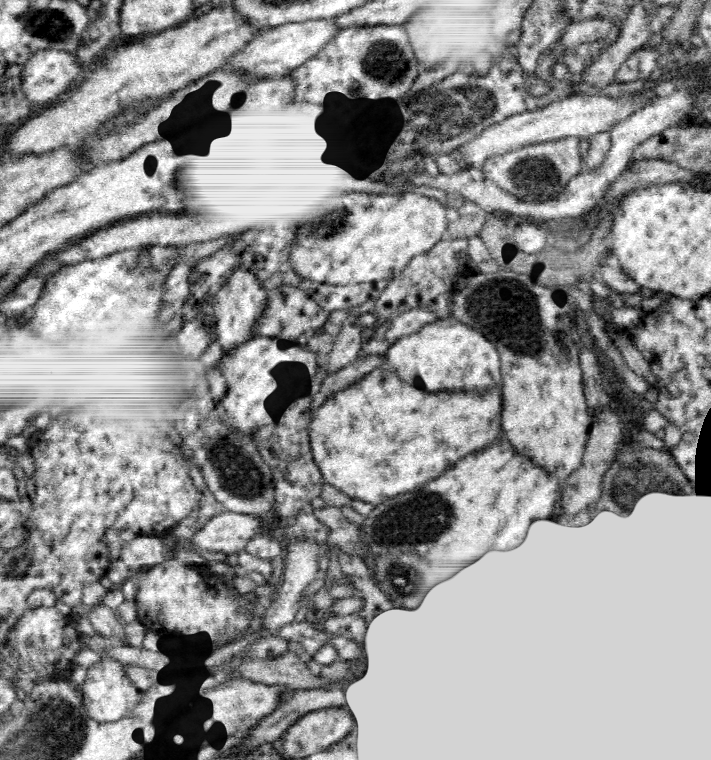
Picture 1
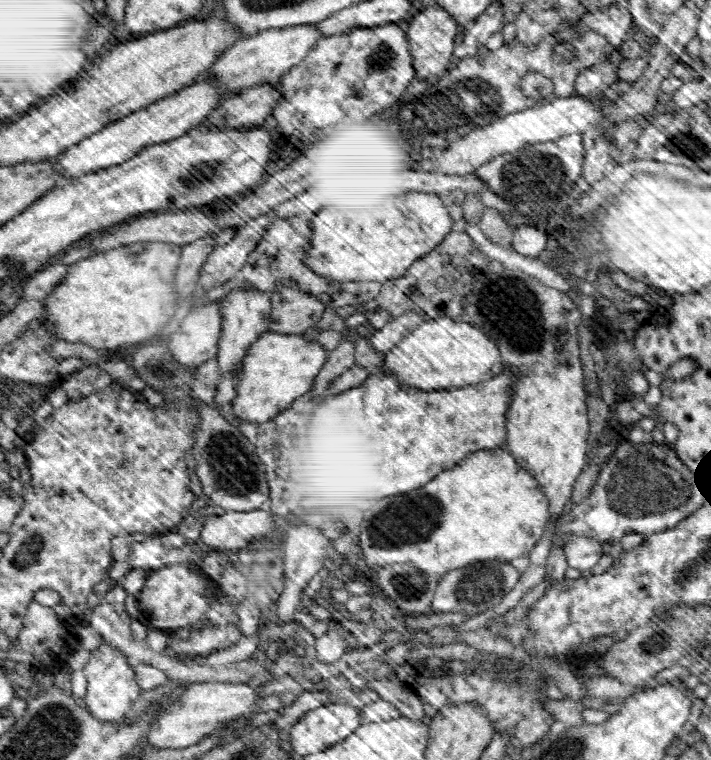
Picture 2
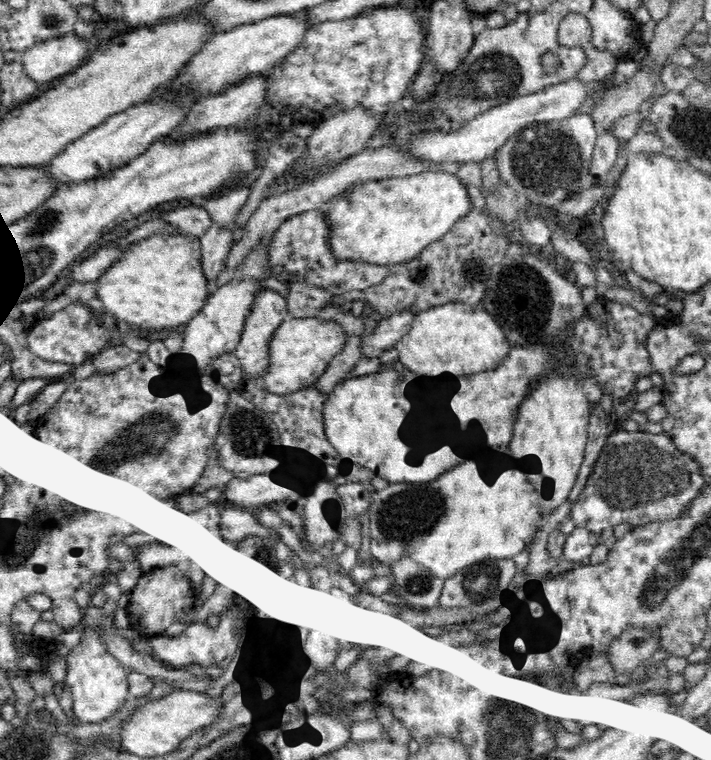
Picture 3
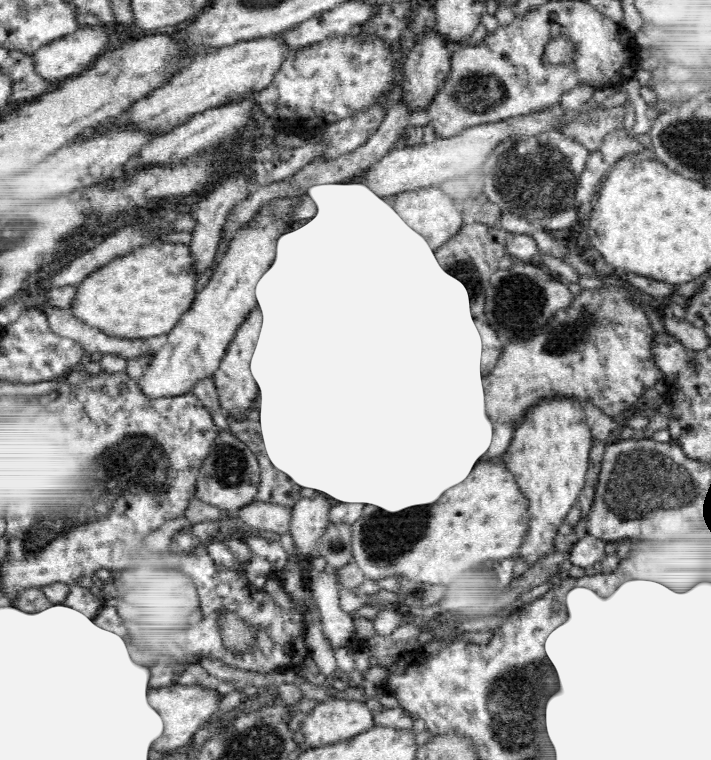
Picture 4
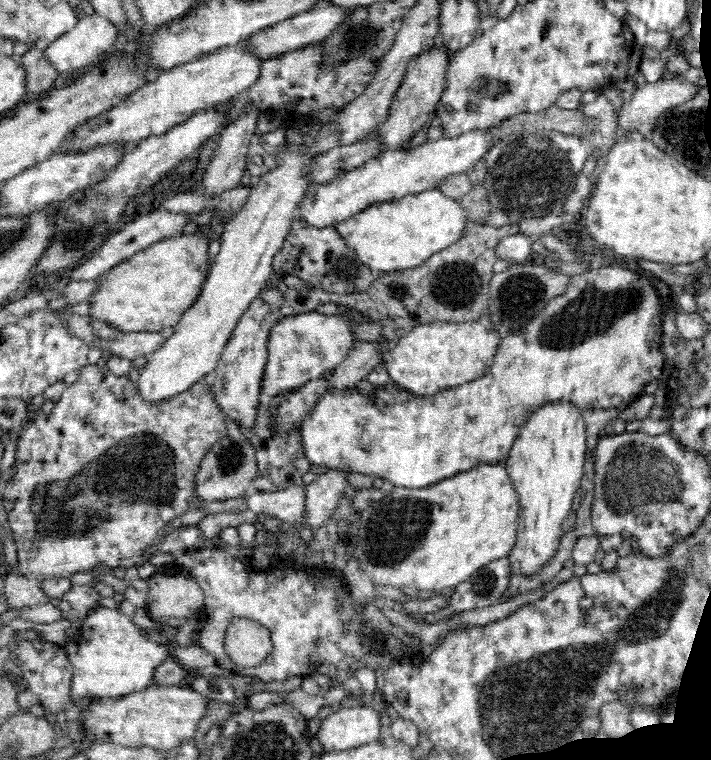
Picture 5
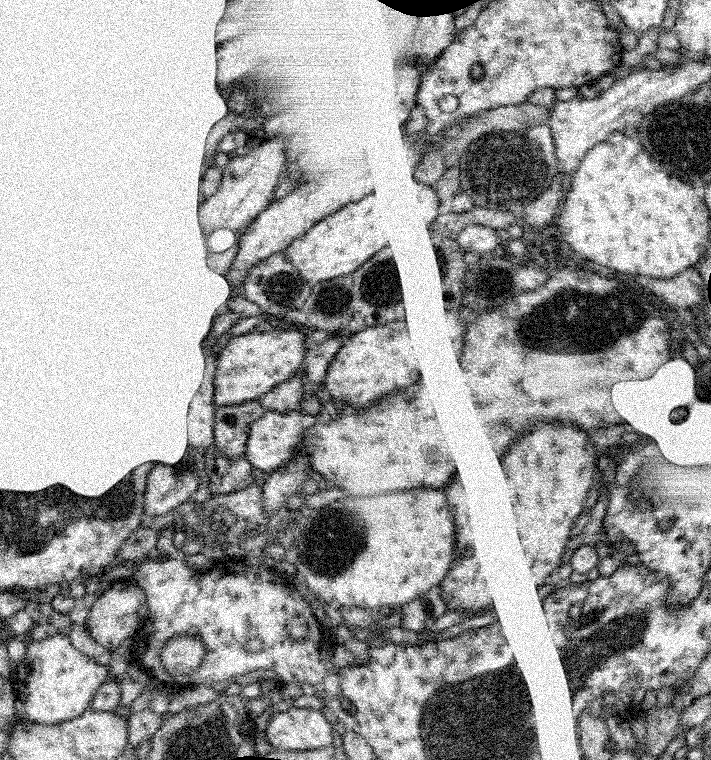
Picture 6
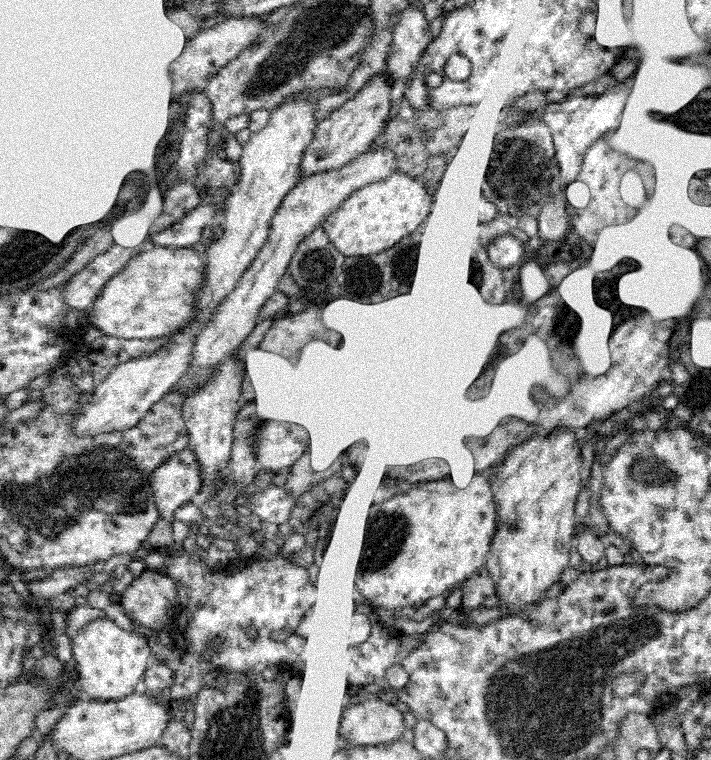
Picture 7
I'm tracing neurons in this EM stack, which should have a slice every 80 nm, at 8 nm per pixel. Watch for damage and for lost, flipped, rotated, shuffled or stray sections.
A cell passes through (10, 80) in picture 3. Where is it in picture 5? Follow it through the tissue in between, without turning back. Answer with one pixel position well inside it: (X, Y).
(43, 75)

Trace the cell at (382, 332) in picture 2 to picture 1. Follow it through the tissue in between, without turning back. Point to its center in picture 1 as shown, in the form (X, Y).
(409, 322)

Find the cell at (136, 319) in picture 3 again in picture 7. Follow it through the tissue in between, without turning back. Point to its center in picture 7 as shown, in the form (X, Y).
(157, 296)

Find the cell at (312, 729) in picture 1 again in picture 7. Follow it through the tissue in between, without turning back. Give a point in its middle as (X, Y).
(374, 721)

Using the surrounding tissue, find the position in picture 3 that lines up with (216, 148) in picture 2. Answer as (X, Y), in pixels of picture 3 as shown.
(218, 139)

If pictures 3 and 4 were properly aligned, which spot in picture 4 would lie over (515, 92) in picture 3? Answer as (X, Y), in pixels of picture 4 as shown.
(497, 112)

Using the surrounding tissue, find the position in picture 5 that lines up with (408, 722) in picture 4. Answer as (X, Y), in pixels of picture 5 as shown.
(407, 729)

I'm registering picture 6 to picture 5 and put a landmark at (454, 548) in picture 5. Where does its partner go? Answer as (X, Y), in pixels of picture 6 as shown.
(394, 566)

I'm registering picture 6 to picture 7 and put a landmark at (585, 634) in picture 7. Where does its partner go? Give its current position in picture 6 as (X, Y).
(564, 646)

